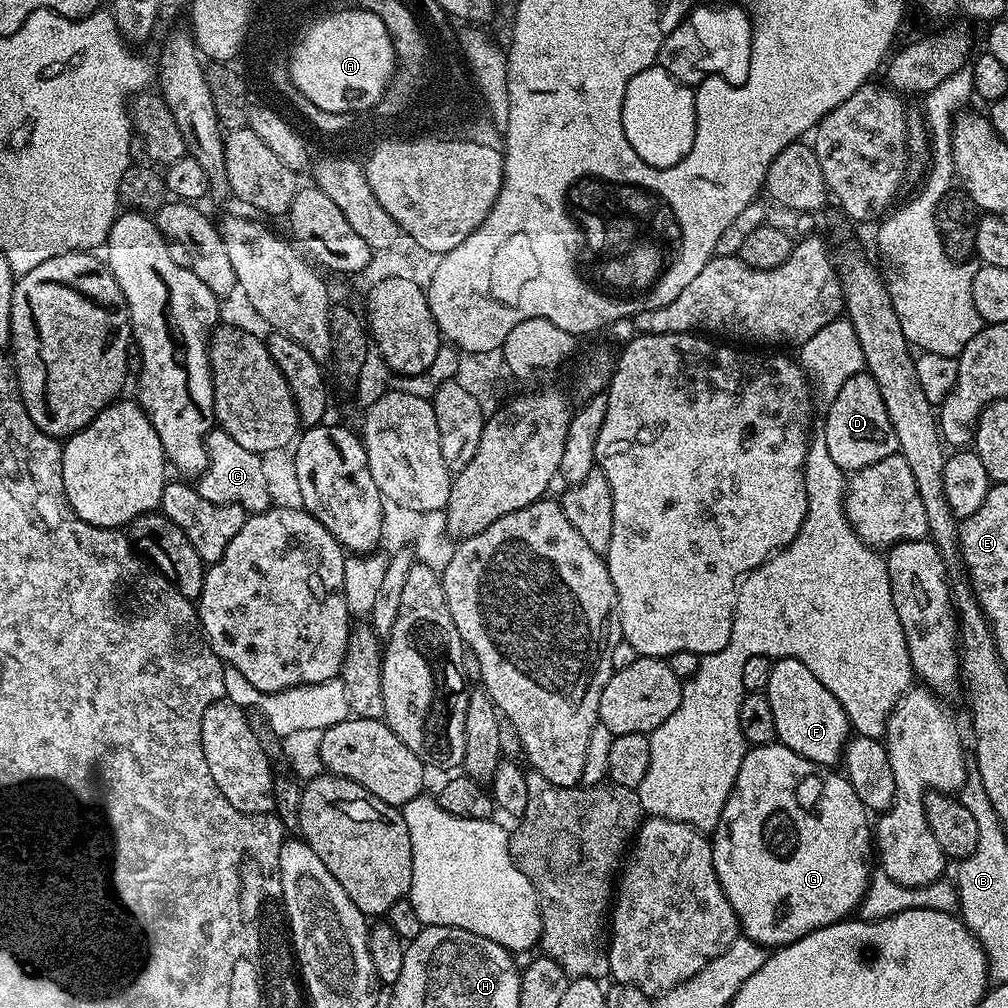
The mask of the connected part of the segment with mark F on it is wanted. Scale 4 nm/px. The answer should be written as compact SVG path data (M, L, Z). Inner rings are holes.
M781 656L770 670L770 682L766 689L770 702L770 710L774 710L774 726L776 740L785 744L794 754L802 754L815 764L836 766L841 763L844 746L850 739L850 725L846 718L846 710L842 710L842 702L802 666L789 656Z

